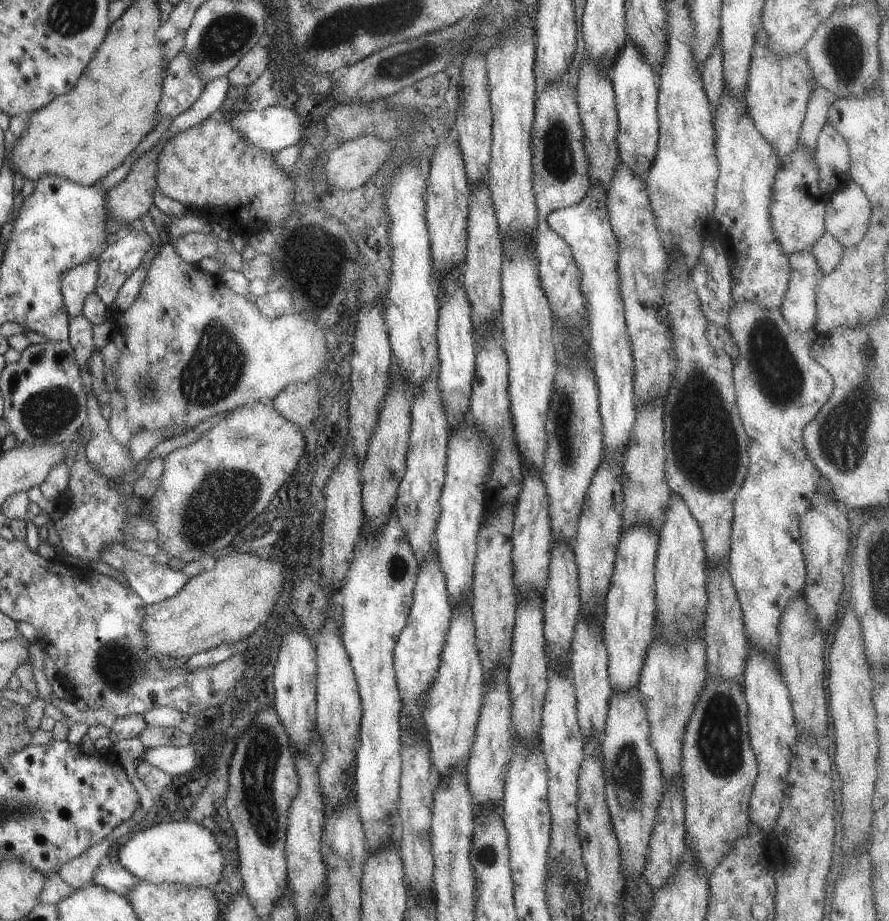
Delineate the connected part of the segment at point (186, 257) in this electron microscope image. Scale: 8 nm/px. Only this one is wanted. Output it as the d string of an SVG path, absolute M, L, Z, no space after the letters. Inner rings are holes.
M200 233L183 234L175 238L171 246L181 260L191 265L196 265L205 257L215 256L218 248L210 237Z

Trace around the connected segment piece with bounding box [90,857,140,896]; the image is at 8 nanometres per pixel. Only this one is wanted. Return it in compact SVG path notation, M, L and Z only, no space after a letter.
M105 857L101 858L97 868L93 870L90 884L103 886L105 890L115 892L119 896L124 896L125 892L129 892L129 888L133 888L133 884L138 884L139 882L139 879L131 876L114 859Z

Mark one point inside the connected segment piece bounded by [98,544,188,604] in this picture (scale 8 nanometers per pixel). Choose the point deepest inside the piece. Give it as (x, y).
(152, 583)

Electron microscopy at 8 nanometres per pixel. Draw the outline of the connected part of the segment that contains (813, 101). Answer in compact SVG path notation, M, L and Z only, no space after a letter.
M814 86L812 95L806 104L806 113L801 123L797 140L809 151L814 150L818 132L825 122L827 122L827 111L833 99L835 97L827 89Z

